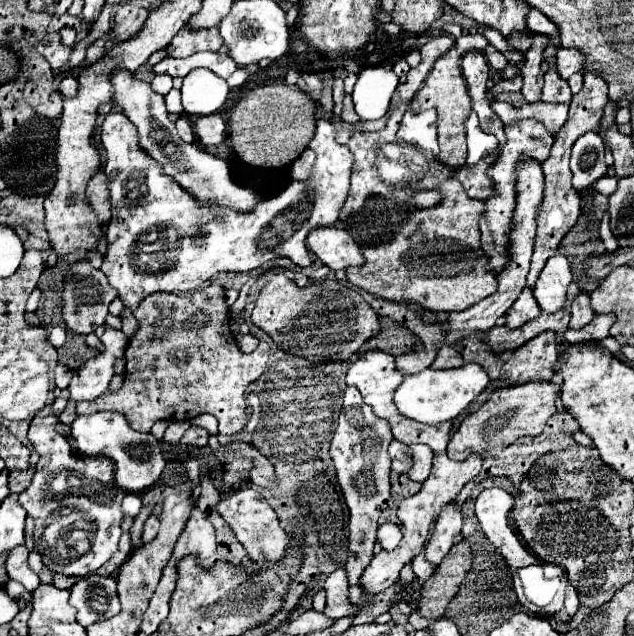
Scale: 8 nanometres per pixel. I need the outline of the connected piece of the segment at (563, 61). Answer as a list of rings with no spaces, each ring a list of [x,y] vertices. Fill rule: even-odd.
[[[560,48],[556,54],[556,70],[564,80],[568,80],[572,74],[582,70],[582,60],[584,60],[584,56],[578,50]]]

